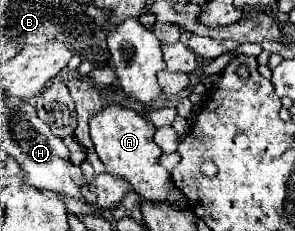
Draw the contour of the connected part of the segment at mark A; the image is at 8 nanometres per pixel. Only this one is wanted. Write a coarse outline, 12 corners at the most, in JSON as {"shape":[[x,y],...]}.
{"shape":[[111,103],[91,117],[93,147],[143,199],[167,201],[155,127]]}

